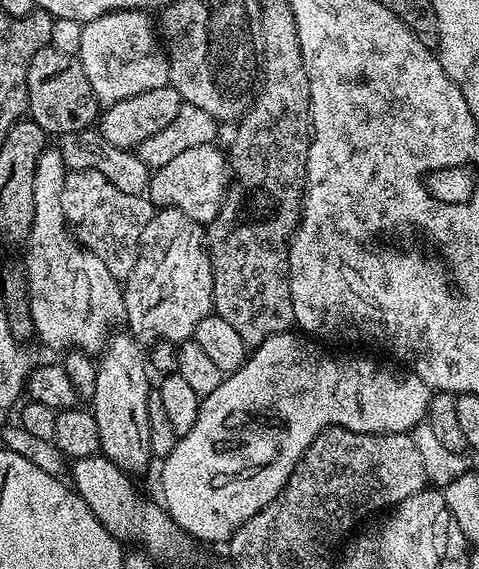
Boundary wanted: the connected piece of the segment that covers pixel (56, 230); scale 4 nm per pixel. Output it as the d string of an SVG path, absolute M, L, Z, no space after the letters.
M45 148L44 154L38 159L38 167L34 171L34 223L30 227L26 238L26 246L28 250L24 253L24 262L22 268L24 276L28 279L28 306L30 307L30 315L32 316L32 328L35 336L40 336L40 341L44 345L49 345L52 349L60 349L59 351L71 351L73 349L83 349L86 353L93 355L99 354L101 350L108 344L108 338L113 332L116 325L125 320L124 315L124 290L121 282L114 276L110 275L110 267L106 267L106 263L102 263L102 259L98 259L98 255L94 255L90 250L84 248L79 241L76 240L73 230L70 228L66 215L62 211L62 191L64 190L64 160L60 154L59 148Z

